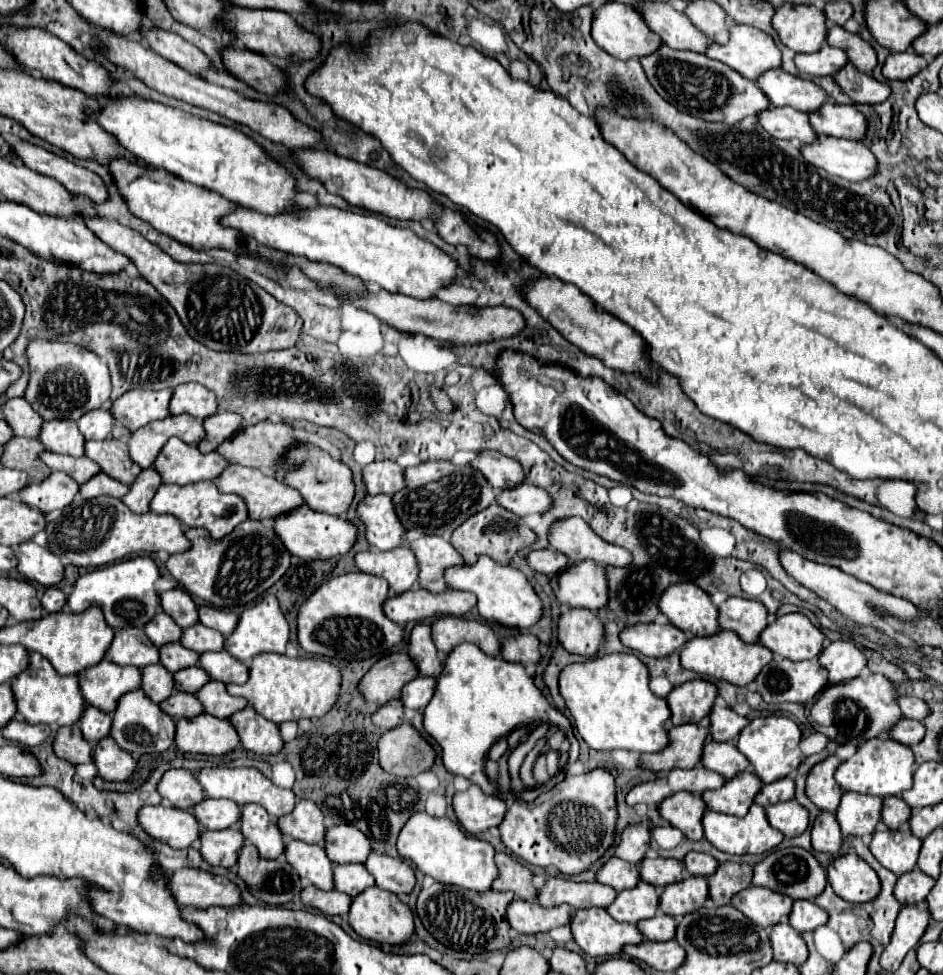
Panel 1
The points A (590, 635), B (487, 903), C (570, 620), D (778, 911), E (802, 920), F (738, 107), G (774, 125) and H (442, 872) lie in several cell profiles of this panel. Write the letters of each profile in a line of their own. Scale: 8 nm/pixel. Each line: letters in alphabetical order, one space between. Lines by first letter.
A C
B
D
E
F
G
H

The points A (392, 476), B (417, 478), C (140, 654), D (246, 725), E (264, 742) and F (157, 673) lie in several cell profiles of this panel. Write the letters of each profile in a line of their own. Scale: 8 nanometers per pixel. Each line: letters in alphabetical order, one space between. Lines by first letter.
A
B
C
D E
F

